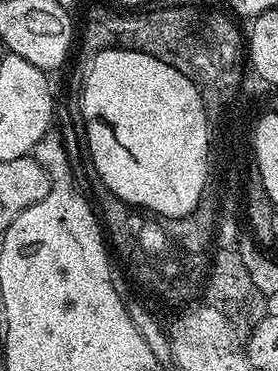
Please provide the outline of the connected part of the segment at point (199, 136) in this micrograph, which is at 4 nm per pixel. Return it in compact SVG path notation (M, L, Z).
M102 53L97 63L89 63L85 70L81 107L83 119L87 123L86 141L90 148L92 161L100 179L111 189L118 189L118 194L127 197L128 203L150 205L152 211L161 213L187 213L190 205L198 201L198 189L202 189L202 181L206 174L206 125L202 125L202 105L198 105L198 97L194 97L194 89L174 73L174 69L166 69L166 65L158 65L158 61L150 61L150 57L138 57L138 53Z

